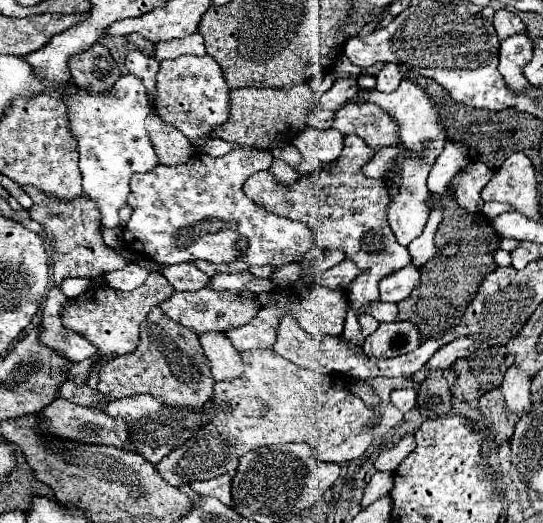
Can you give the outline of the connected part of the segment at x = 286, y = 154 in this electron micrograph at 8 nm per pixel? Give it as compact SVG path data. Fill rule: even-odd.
M287 144L287 146L283 146L283 148L273 150L273 156L285 160L285 162L287 162L289 166L293 166L293 168L297 168L299 162L301 162L301 154L297 152L297 148L295 148L293 144Z

